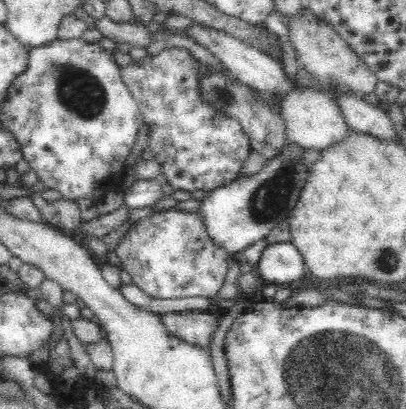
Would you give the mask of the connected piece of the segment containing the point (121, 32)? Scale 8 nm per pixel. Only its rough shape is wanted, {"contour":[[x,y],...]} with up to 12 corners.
{"contour":[[96,20],[104,37],[146,49],[154,34],[139,23]]}

